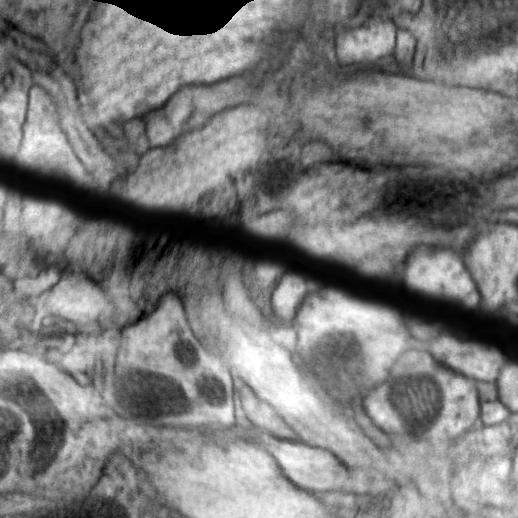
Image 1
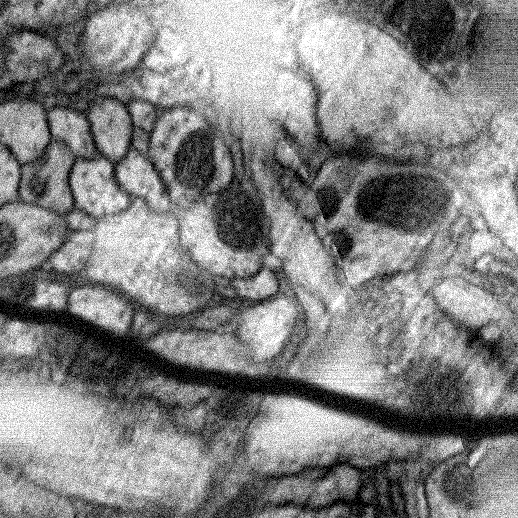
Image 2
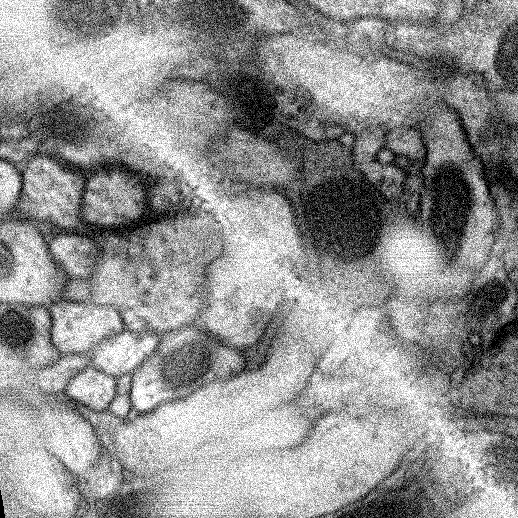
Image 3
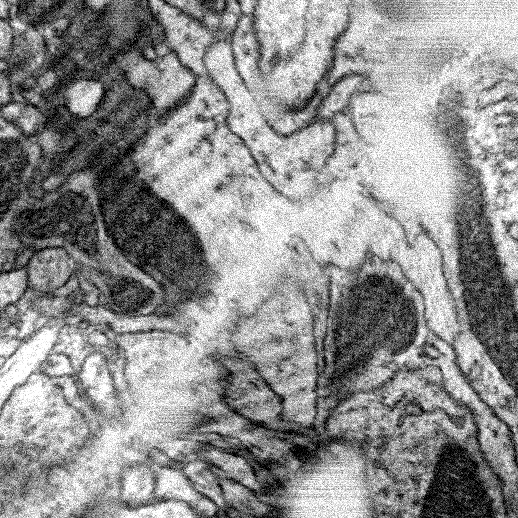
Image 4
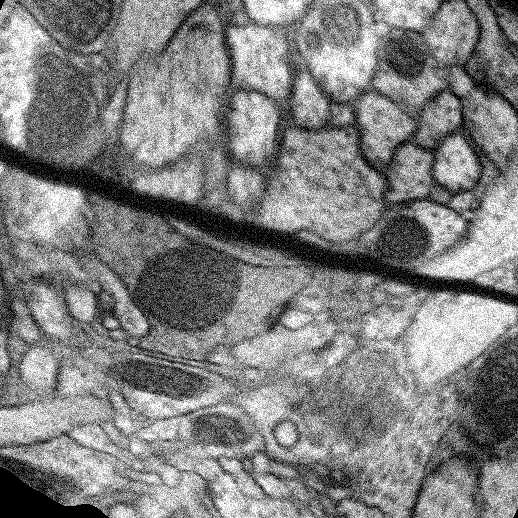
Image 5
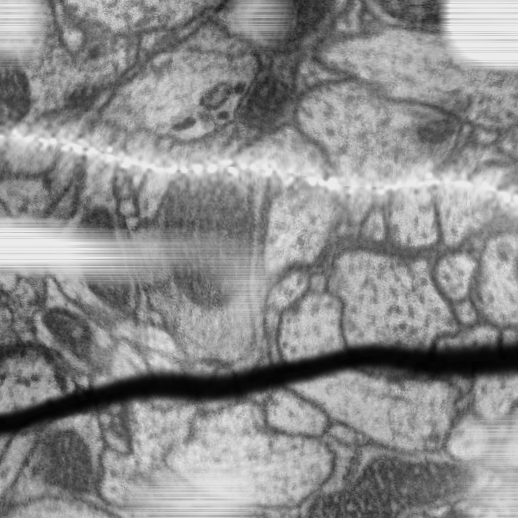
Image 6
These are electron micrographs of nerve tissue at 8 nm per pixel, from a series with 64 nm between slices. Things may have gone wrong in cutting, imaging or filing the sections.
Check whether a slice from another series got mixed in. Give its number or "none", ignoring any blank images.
4

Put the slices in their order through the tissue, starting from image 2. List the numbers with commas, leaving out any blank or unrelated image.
2, 1, 3, 6, 5

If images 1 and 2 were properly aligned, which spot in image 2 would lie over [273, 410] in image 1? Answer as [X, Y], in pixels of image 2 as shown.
[304, 211]

